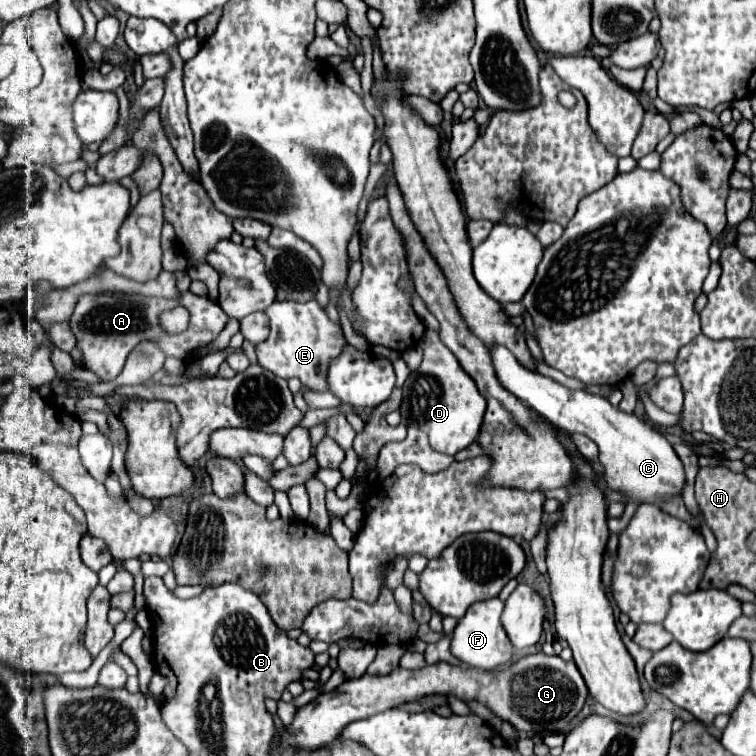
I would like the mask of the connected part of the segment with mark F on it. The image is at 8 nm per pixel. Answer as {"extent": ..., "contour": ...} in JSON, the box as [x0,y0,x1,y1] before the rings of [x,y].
{"extent":[451,597,513,671],"contour":[[[499,597],[487,599],[481,603],[473,603],[465,617],[457,623],[453,637],[451,637],[451,653],[465,665],[473,665],[483,671],[493,671],[497,667],[507,665],[513,659],[513,645],[507,639],[507,633],[501,625],[501,611],[503,611],[503,601]]]}

